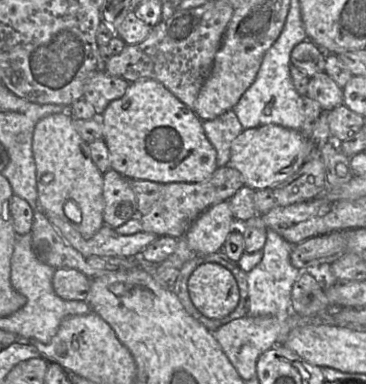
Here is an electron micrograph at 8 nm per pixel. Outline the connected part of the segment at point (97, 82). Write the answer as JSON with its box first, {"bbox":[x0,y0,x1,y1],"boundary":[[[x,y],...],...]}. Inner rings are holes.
{"bbox":[82,69,128,116],"boundary":[[[97,69],[85,82],[82,99],[93,108],[97,116],[100,116],[110,102],[125,94],[128,85],[126,80]]]}

